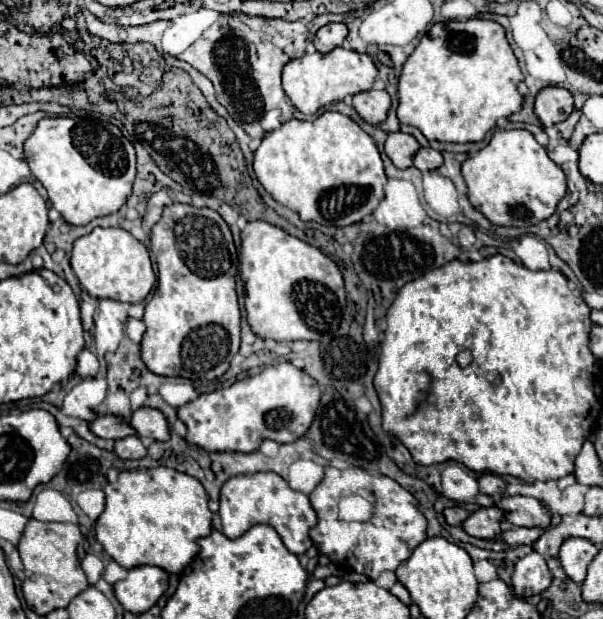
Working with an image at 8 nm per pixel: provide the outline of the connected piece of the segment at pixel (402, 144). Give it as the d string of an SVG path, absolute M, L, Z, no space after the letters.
M388 133L388 139L386 139L386 145L384 145L384 151L386 155L392 159L392 163L398 167L398 169L406 169L412 165L412 157L414 153L420 149L420 143L408 135L408 133Z

